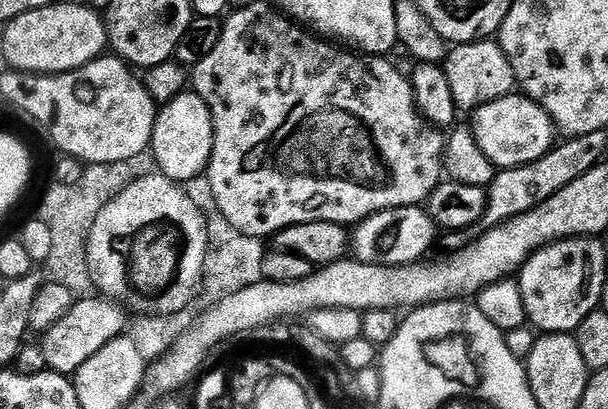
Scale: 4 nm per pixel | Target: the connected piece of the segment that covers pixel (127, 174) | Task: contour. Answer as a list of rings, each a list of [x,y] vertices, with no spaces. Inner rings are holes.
[[[149,151],[136,154],[124,162],[95,164],[75,184],[54,186],[50,196],[54,199],[55,212],[48,216],[46,225],[52,230],[52,258],[45,261],[44,268],[51,272],[62,286],[66,286],[76,298],[90,298],[96,289],[90,273],[86,270],[86,239],[94,225],[98,212],[104,210],[109,200],[113,200],[122,189],[133,180],[155,175],[156,165]]]

